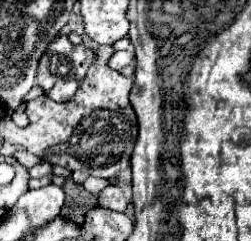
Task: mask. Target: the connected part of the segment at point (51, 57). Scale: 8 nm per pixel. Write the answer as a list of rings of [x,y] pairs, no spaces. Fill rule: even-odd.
[[[57,36],[43,54],[37,84],[47,92],[57,80],[83,80],[89,66],[95,62],[95,52],[85,44],[71,44],[67,36]]]

